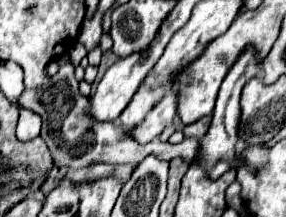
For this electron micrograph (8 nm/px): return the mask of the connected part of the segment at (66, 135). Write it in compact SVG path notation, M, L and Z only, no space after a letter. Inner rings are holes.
M70 63L62 65L60 71L50 79L50 83L54 83L50 89L46 83L42 87L22 91L22 95L18 97L18 105L28 111L34 111L36 115L42 117L42 139L46 139L46 145L52 153L56 167L80 169L80 167L88 167L94 163L114 163L114 165L134 163L134 165L138 165L148 155L154 155L162 161L172 161L178 157L186 163L194 163L198 159L198 153L200 153L198 139L186 137L180 145L170 145L170 143L162 143L162 141L154 139L150 145L142 147L142 145L134 143L132 139L126 139L122 129L116 123L102 123L102 127L90 127L90 123L82 123L82 107L86 107L86 103L90 103L90 99L80 95L78 81L74 77L74 67Z

